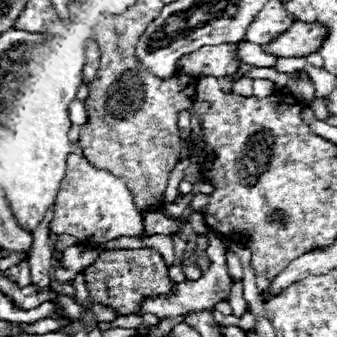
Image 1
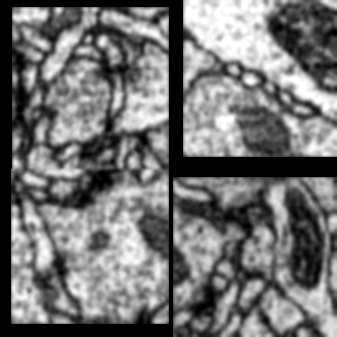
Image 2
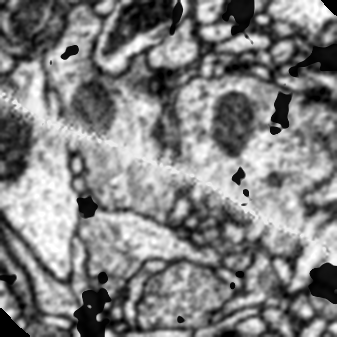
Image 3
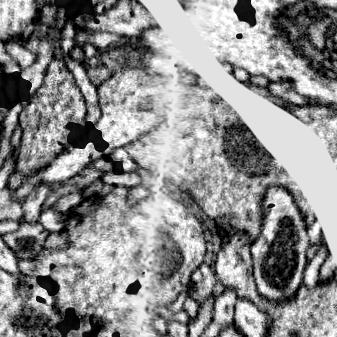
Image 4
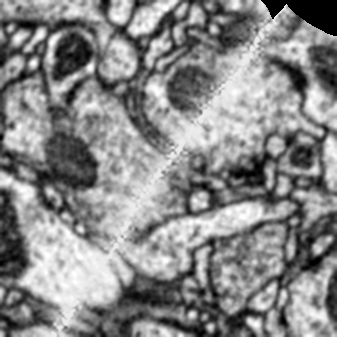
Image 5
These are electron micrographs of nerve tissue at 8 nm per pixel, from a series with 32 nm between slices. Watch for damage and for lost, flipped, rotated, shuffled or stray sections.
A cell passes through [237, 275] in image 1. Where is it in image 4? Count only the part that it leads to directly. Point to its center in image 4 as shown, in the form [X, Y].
[24, 243]

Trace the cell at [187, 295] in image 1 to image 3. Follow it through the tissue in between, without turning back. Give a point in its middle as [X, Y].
[260, 281]

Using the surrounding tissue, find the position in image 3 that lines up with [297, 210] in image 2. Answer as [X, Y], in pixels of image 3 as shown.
[113, 46]

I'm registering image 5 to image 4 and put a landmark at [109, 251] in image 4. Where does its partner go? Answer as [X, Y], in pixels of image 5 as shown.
[247, 114]

